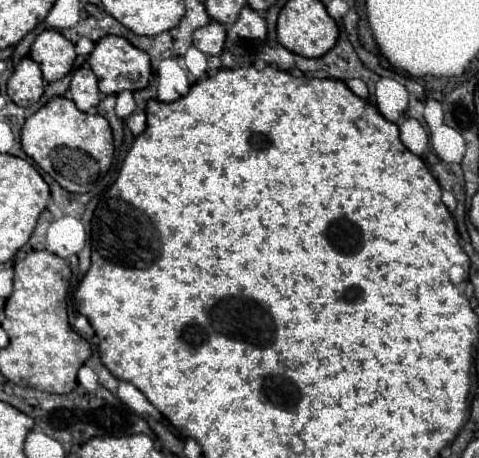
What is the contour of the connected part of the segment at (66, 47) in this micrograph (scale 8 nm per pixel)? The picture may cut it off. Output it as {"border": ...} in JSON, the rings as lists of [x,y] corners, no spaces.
{"border":[[[42,31],[30,47],[30,57],[40,65],[46,81],[62,79],[76,61],[74,45],[58,31]]]}

